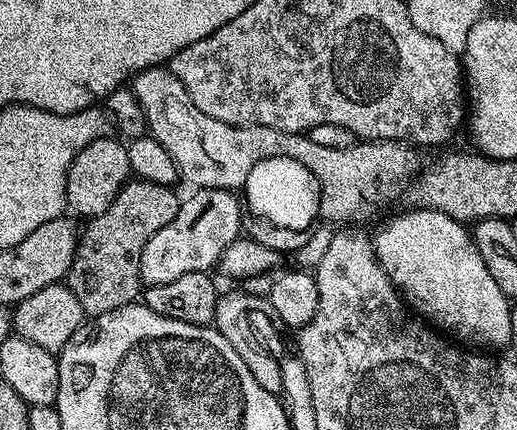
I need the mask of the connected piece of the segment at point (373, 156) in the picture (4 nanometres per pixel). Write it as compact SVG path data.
M153 65L151 69L141 69L132 78L132 88L140 107L146 115L146 128L151 137L172 155L181 180L194 185L198 189L229 189L238 191L243 188L248 171L255 167L262 159L268 156L288 156L302 163L319 180L321 185L321 205L318 217L323 222L342 221L338 223L350 223L353 217L358 217L369 205L390 194L398 191L399 183L406 179L411 180L419 170L417 148L401 141L372 141L369 143L355 143L346 149L336 147L324 147L321 143L312 143L312 139L304 133L285 133L272 127L263 125L229 125L220 119L212 119L212 115L204 115L196 103L188 95L184 83L176 79L176 75L169 67Z

